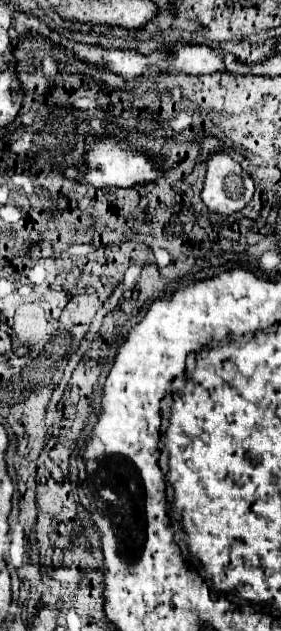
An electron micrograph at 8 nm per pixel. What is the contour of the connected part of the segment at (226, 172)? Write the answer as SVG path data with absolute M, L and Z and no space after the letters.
M217 154L207 160L207 178L200 197L211 212L229 216L243 210L253 198L253 180L235 160Z

